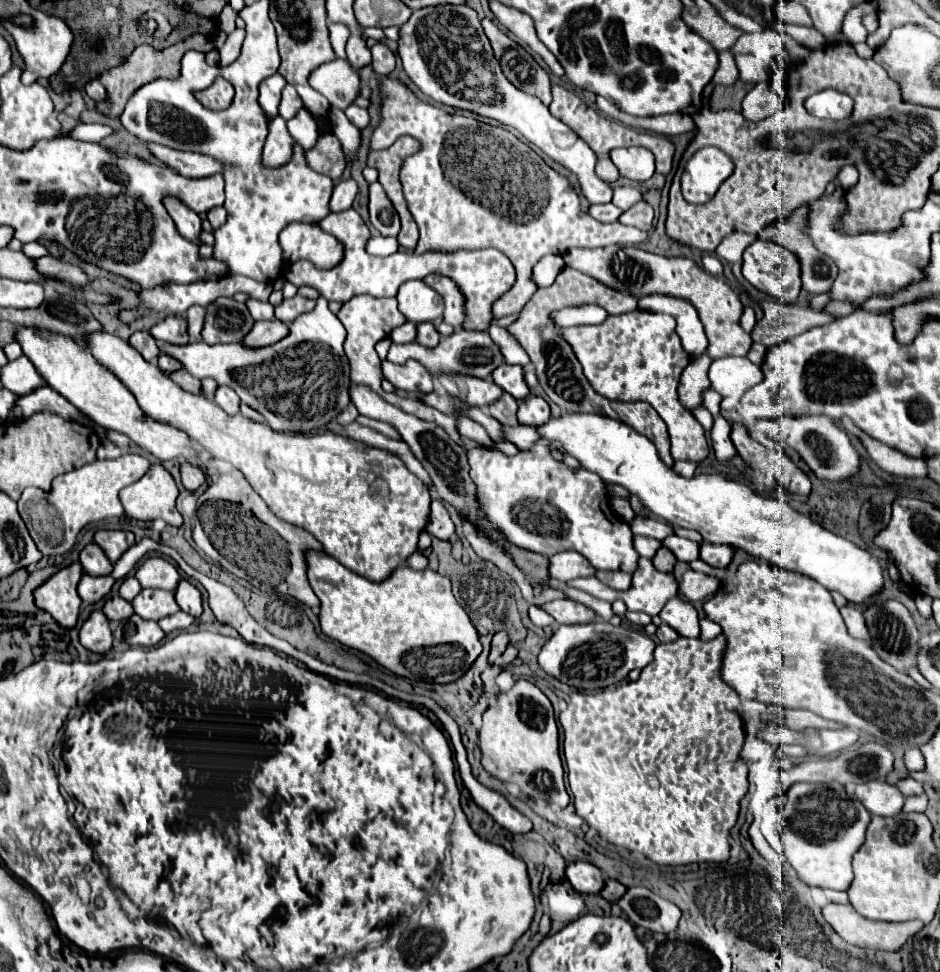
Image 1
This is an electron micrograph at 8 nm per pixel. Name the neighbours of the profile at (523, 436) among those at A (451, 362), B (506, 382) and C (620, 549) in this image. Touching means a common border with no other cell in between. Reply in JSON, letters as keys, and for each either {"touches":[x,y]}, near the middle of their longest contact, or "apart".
{"A":"apart","B":"apart","C":{"touches":[532,447]}}

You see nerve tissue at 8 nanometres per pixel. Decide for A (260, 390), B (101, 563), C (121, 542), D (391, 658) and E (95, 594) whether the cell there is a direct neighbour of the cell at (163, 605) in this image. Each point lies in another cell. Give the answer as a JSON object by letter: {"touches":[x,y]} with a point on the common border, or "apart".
{"A":"apart","B":"apart","C":"apart","D":"apart","E":"apart"}

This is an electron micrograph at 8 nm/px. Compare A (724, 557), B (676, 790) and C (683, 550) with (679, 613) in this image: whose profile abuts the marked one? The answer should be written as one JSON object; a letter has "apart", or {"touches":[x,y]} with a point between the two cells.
{"A":"apart","B":{"touches":[689,637]},"C":"apart"}

